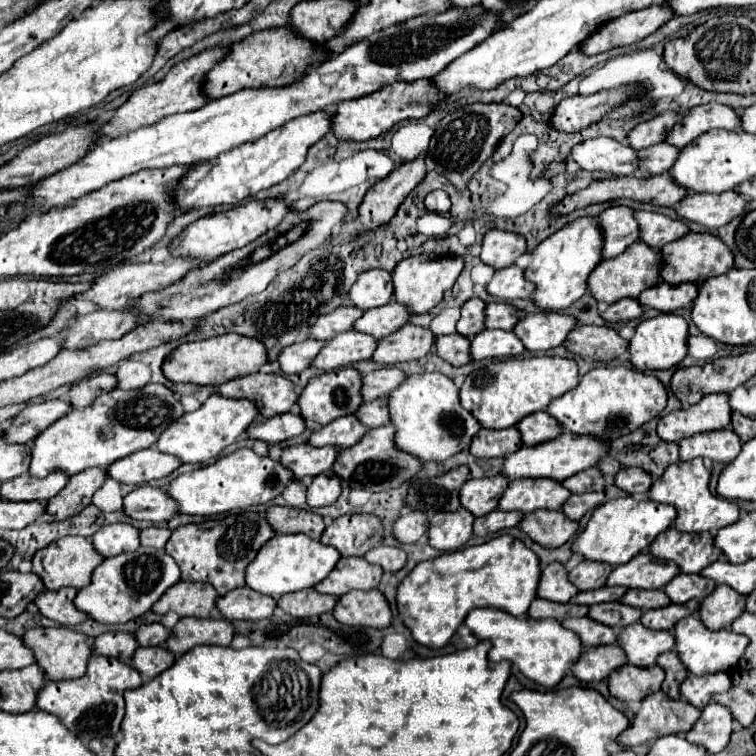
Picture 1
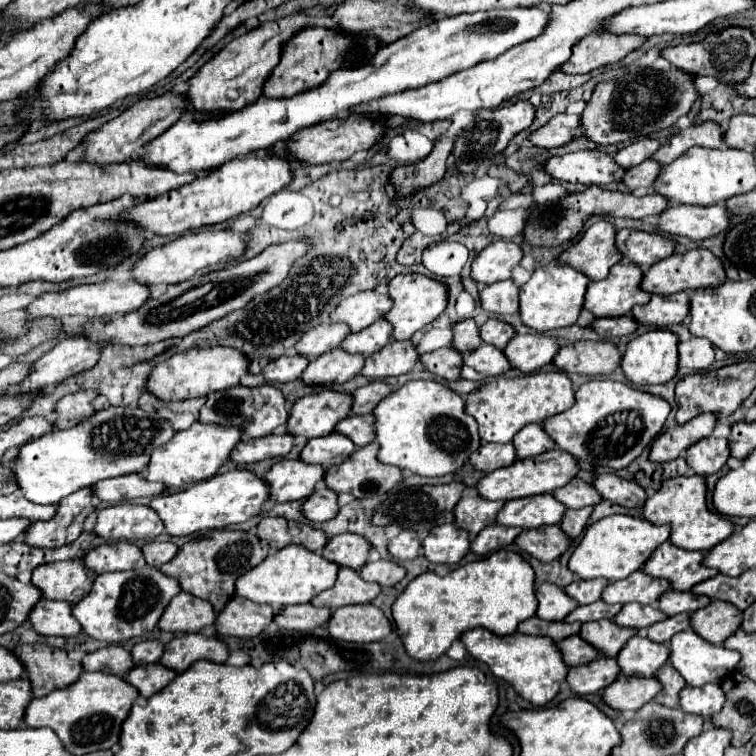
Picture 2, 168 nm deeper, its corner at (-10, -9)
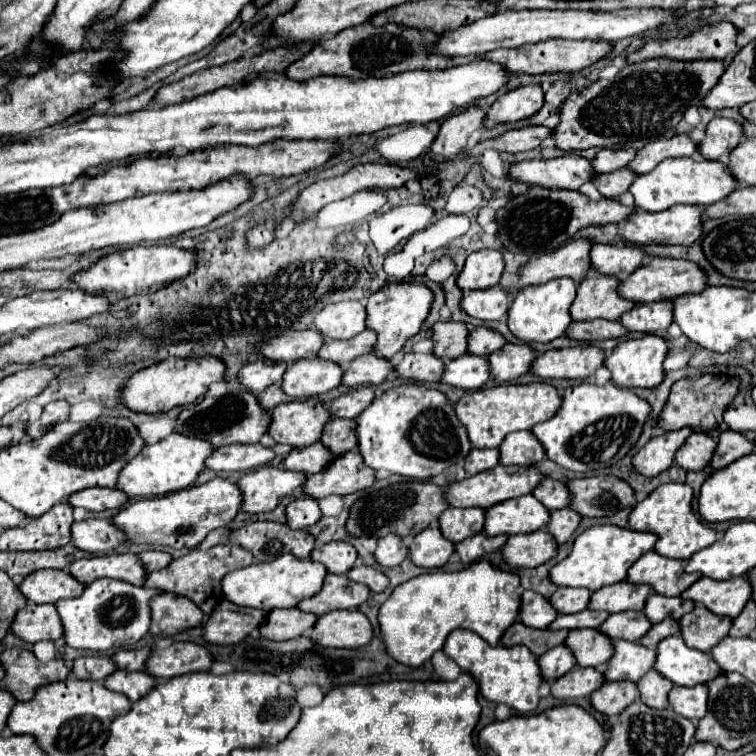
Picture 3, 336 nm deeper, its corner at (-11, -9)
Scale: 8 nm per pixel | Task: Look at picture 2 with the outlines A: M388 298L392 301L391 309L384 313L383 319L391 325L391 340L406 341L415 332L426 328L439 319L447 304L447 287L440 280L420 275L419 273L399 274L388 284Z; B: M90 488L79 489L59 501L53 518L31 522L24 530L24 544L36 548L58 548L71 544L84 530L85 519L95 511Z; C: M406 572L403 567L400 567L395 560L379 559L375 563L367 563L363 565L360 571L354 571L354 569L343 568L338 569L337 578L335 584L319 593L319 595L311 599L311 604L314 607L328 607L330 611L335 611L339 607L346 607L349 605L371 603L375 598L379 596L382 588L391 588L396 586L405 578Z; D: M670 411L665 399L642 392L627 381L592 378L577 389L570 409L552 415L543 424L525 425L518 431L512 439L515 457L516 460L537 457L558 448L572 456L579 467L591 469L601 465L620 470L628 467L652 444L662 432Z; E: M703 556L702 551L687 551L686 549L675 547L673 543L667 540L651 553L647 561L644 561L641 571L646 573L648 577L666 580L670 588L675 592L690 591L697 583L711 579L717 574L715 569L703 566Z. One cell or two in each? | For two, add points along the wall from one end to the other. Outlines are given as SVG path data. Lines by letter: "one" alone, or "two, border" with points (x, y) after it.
A: one
B: one
C: two, border (358, 572), (364, 580), (374, 581), (381, 588)
D: two, border (542, 424), (543, 431), (556, 447)
E: one

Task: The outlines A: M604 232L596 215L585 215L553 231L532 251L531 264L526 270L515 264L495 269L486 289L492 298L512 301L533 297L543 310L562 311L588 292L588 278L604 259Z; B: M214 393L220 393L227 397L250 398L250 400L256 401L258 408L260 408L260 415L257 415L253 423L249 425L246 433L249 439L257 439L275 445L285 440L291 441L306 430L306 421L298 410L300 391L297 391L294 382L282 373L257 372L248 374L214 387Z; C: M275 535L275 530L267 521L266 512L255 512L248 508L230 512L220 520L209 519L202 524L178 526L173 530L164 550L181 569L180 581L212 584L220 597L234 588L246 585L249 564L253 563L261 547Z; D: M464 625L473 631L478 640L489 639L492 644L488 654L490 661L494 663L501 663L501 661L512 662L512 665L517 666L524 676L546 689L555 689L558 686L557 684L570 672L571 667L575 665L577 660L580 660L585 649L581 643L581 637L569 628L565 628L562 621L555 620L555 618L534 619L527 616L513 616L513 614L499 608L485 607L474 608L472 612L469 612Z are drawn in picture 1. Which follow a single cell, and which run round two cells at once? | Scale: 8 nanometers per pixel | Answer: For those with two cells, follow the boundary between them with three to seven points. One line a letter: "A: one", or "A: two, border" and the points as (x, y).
A: two, border (525, 270), (524, 275), (535, 285), (533, 296)
B: two, border (297, 410), (270, 416), (260, 415)
C: one
D: one

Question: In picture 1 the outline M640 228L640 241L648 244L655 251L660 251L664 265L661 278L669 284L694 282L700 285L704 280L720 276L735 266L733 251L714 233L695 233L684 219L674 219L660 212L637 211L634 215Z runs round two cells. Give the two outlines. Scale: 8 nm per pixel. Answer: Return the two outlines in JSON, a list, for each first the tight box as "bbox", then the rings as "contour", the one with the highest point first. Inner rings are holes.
[{"bbox":[634,209,690,251],"contour":[[[659,209],[651,212],[637,211],[634,218],[639,223],[640,241],[655,251],[661,251],[663,246],[676,242],[690,232],[690,225],[684,219],[674,219]]]},{"bbox":[661,233,735,285],"contour":[[[695,233],[678,238],[676,242],[670,242],[661,249],[664,265],[661,269],[661,278],[669,284],[682,284],[684,282],[694,282],[700,285],[704,280],[720,276],[735,266],[733,251],[718,238],[714,233]]]}]

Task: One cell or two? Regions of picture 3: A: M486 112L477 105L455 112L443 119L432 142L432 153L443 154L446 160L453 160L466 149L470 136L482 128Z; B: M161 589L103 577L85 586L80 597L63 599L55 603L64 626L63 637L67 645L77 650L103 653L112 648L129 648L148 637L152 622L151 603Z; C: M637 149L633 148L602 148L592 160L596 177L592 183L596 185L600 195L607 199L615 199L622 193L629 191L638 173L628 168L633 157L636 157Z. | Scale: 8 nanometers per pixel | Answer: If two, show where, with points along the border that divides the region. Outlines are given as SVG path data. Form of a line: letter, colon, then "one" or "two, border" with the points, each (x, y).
A: one
B: one
C: two, border (627, 167), (624, 166), (610, 172), (597, 174)

